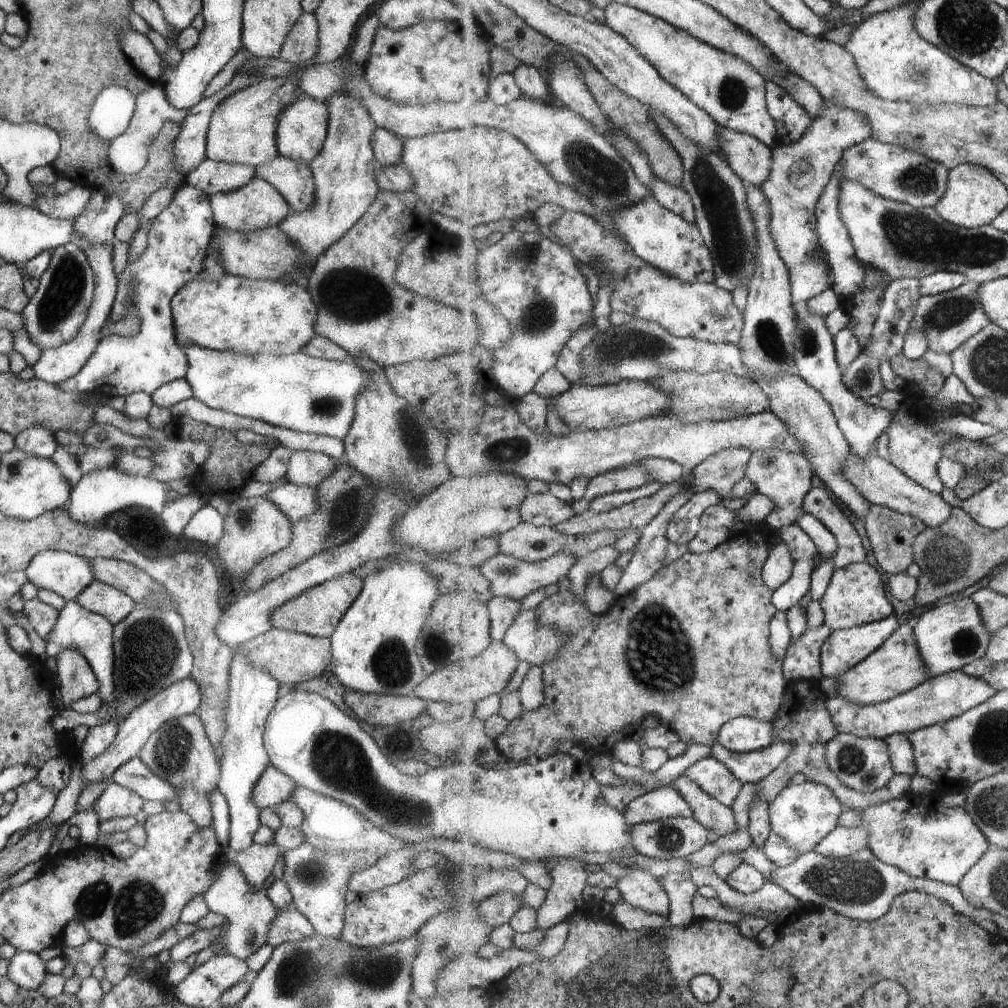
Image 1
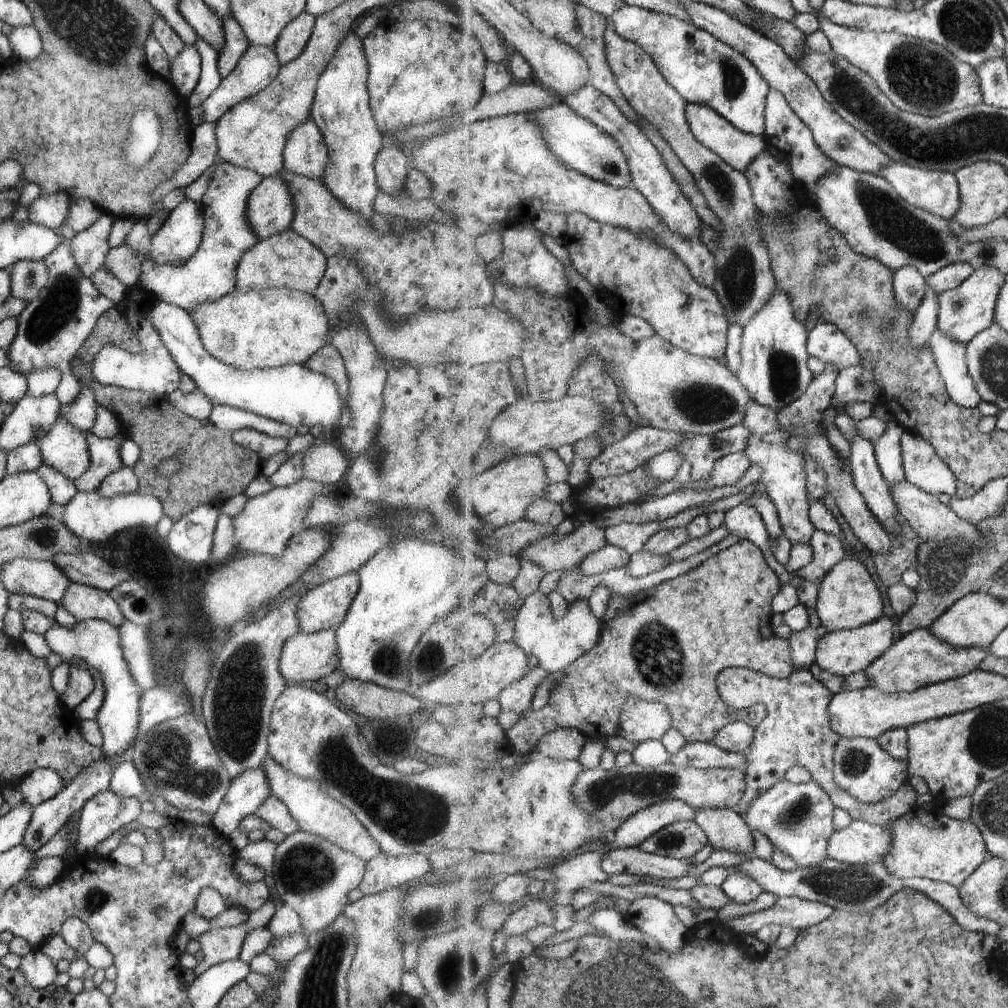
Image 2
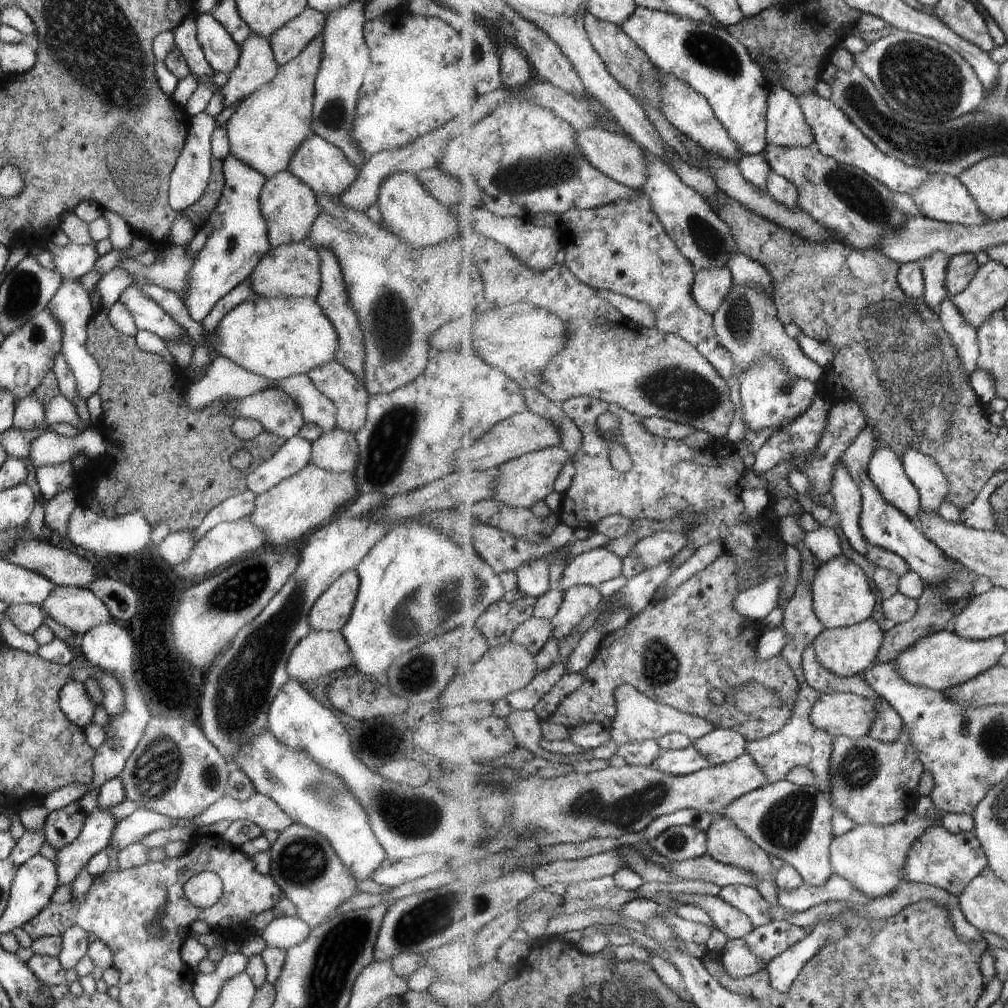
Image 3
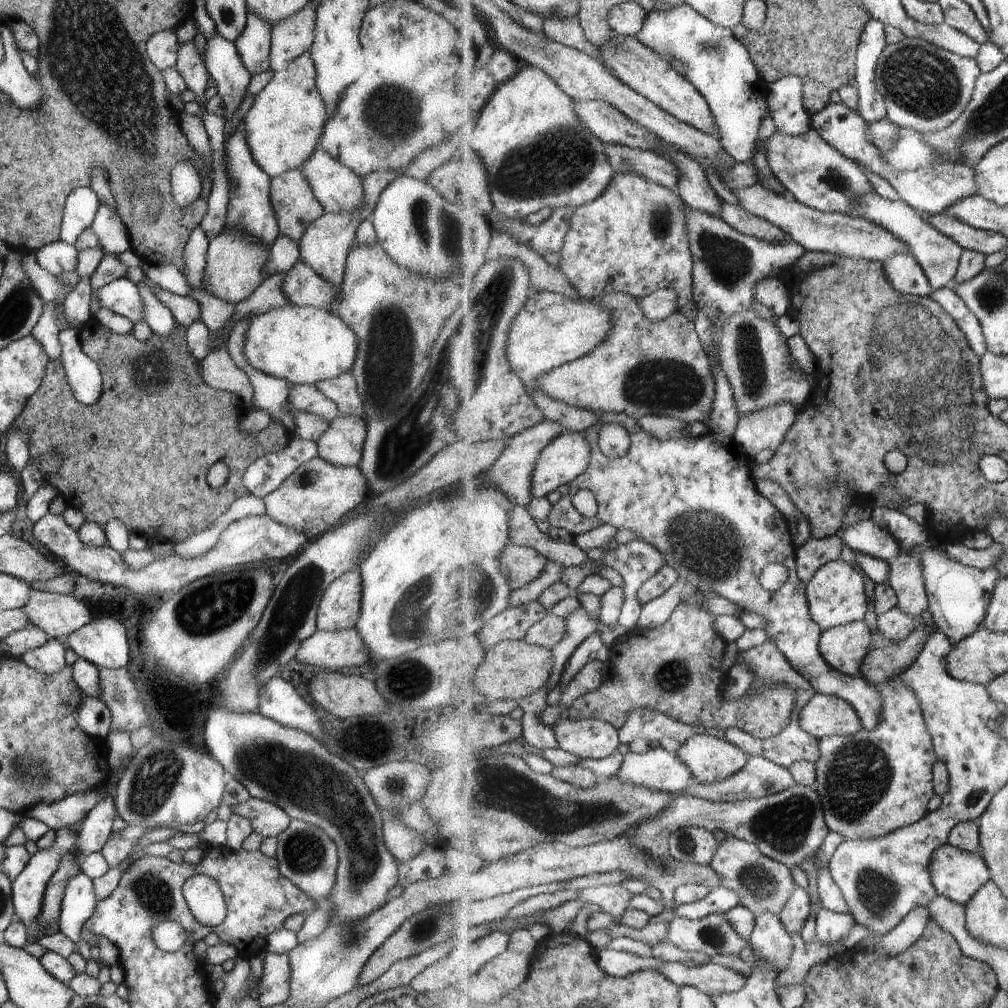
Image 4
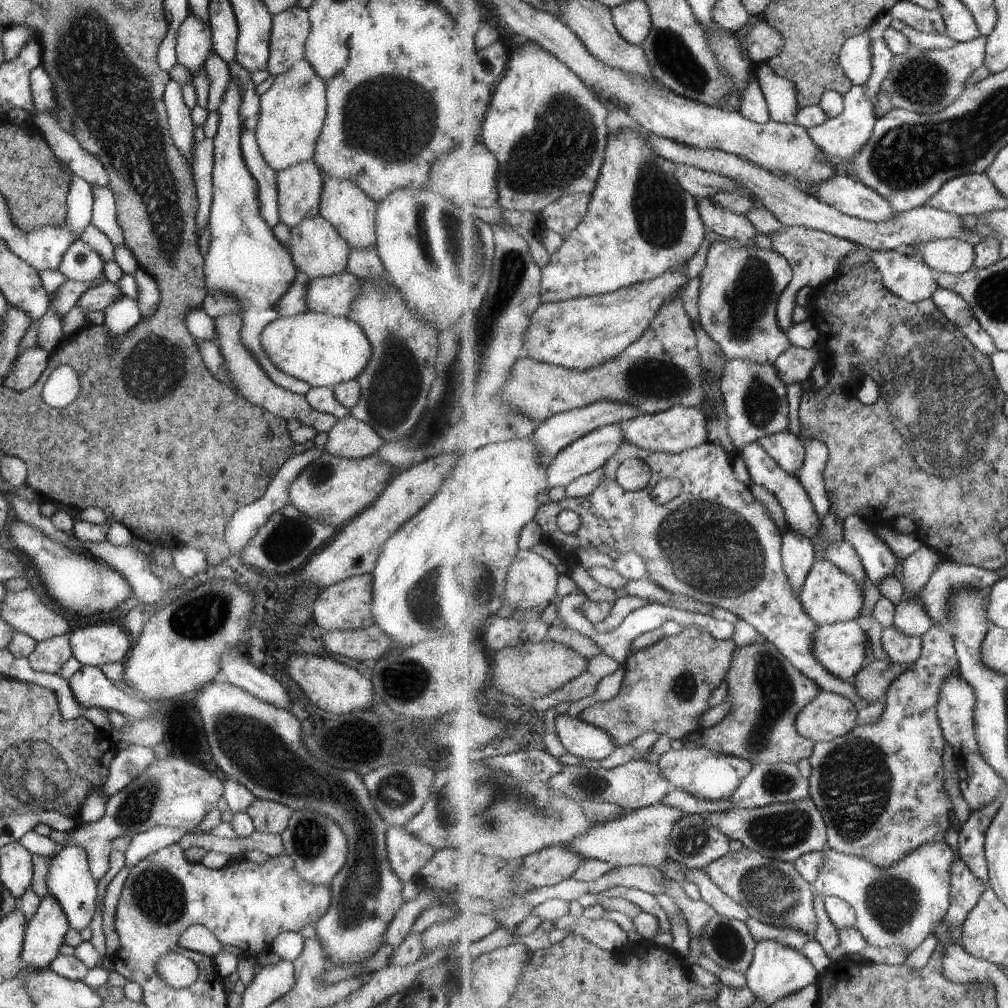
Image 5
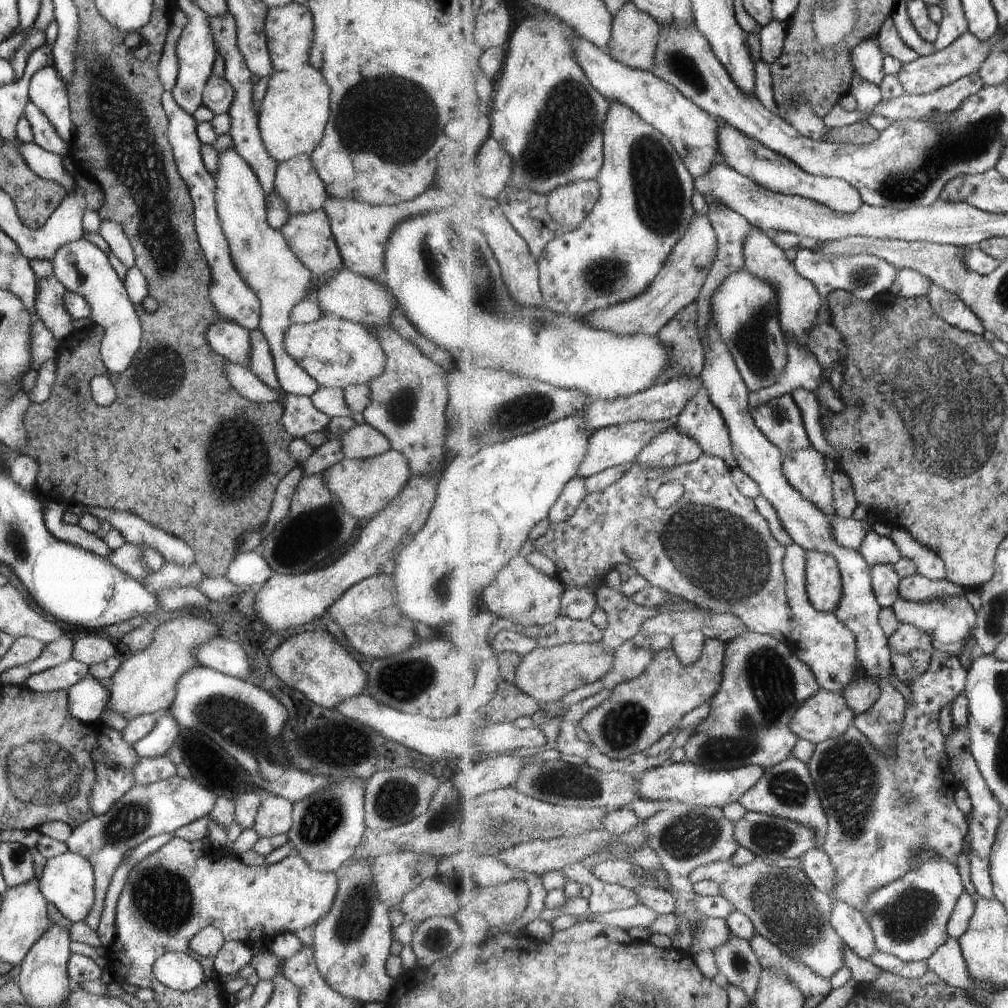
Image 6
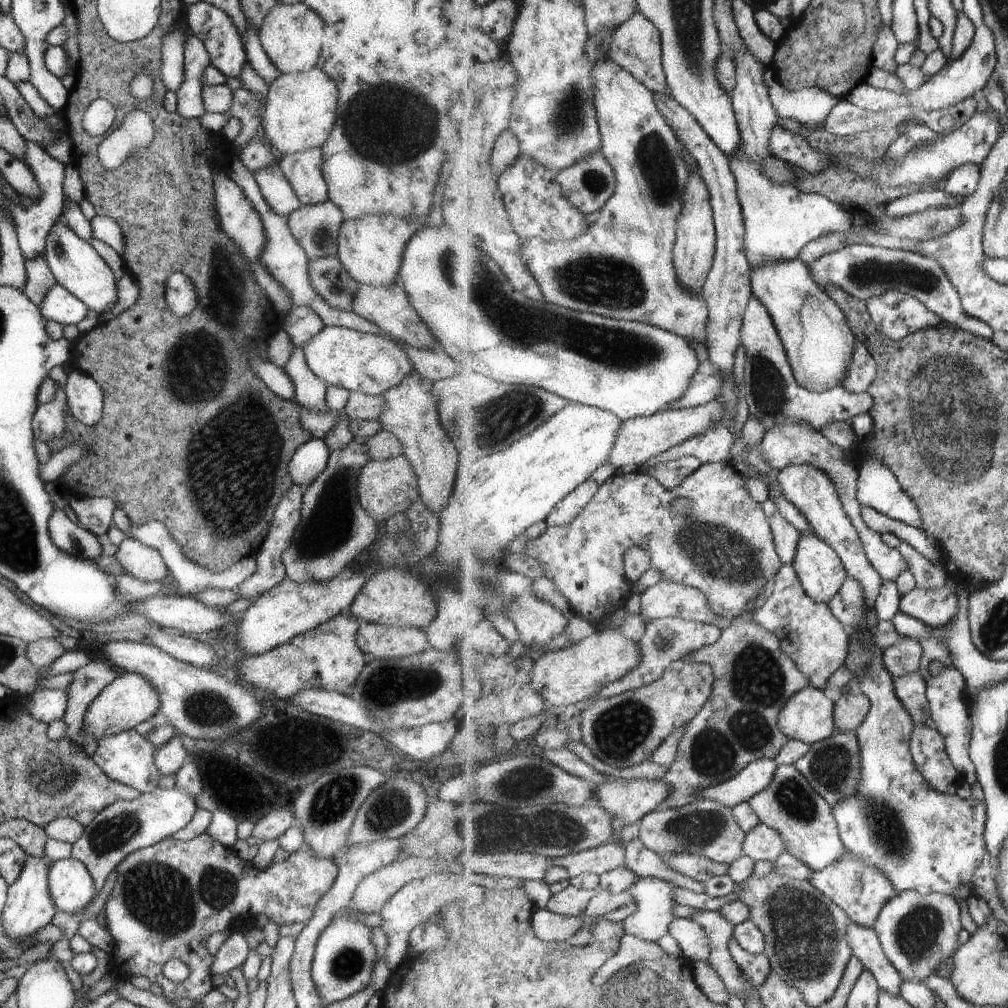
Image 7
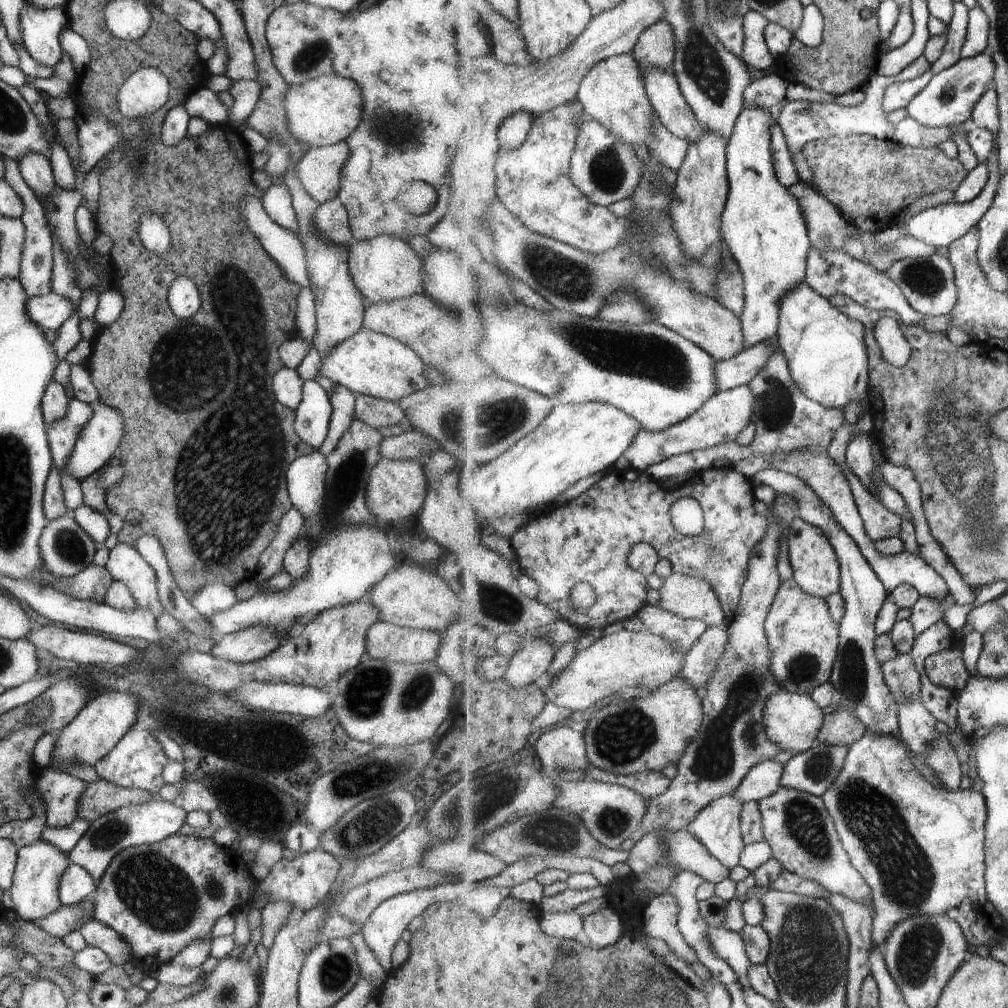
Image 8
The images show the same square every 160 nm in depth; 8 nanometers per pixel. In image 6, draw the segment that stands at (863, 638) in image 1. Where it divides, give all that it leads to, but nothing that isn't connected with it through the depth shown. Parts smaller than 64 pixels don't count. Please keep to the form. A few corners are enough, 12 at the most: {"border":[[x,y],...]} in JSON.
{"border":[[787,546],[793,636],[822,689],[842,693],[860,667],[857,636],[807,597],[807,550]]}

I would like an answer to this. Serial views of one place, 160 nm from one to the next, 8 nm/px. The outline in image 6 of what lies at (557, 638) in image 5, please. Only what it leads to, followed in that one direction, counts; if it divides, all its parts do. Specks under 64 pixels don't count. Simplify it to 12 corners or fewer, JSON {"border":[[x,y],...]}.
{"border":[[619,589],[595,590],[609,616],[601,646],[611,654],[664,612],[715,610],[675,595],[661,608],[638,606]]}

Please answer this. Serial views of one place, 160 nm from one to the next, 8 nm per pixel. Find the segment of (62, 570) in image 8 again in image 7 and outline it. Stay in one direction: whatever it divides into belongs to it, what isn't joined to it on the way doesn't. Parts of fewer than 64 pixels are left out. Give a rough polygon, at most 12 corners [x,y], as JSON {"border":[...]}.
{"border":[[59,508],[47,518],[53,544],[89,559],[102,554],[97,537]]}

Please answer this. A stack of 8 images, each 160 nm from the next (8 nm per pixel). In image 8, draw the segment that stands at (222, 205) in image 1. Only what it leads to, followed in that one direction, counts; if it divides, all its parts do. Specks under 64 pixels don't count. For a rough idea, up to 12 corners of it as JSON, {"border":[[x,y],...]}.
{"border":[[345,141],[311,147],[294,165],[305,192],[337,196]]}

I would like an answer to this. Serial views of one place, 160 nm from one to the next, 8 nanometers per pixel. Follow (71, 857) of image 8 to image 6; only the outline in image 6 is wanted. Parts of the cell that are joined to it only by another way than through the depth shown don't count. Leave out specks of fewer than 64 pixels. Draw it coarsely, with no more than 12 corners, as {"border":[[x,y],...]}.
{"border":[[173,774],[129,788],[71,830],[94,877],[97,930],[123,854],[208,815],[217,795]]}

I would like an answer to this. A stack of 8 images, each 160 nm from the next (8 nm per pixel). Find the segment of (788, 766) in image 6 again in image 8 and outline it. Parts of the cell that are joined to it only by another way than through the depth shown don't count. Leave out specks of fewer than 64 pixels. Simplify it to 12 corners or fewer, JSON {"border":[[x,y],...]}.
{"border":[[781,787],[759,804],[784,870],[863,904],[822,797]]}

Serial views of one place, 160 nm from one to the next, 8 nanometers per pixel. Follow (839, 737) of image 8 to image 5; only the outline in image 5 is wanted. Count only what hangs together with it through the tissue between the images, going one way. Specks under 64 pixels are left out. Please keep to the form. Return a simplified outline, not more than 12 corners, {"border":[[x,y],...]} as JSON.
{"border":[[874,660],[853,680],[861,698],[876,703],[913,665]]}

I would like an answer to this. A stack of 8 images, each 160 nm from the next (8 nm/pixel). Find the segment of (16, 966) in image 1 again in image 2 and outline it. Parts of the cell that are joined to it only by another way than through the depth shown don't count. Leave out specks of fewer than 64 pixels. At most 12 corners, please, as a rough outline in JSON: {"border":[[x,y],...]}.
{"border":[[39,948],[22,956],[18,969],[36,989],[52,985],[56,963]]}

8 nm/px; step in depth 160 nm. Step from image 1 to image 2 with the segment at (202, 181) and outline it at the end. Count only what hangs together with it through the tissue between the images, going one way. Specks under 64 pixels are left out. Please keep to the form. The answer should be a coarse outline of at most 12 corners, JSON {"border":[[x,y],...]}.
{"border":[[220,161],[182,265],[145,257],[136,285],[188,313],[235,287],[258,240],[244,212],[260,174]]}

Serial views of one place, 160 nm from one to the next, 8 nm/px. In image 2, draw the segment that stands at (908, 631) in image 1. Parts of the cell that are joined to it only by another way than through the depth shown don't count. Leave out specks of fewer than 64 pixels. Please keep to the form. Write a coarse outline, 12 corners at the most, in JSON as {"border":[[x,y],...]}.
{"border":[[931,629],[898,641],[865,672],[912,693],[976,671],[991,652]]}

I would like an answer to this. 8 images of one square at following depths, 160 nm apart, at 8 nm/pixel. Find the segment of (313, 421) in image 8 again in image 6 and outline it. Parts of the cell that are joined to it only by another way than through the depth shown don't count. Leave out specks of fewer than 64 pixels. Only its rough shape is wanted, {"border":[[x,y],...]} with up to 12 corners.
{"border":[[232,145],[217,154],[215,212],[259,300],[282,392],[320,388],[285,354],[313,275],[269,226],[263,190]]}

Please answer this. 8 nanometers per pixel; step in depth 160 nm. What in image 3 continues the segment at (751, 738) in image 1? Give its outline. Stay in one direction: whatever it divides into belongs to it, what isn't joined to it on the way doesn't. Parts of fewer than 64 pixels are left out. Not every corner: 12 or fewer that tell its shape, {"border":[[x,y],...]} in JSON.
{"border":[[719,727],[692,741],[717,766],[747,753],[748,740]]}

